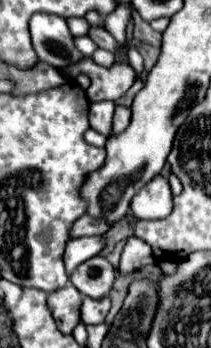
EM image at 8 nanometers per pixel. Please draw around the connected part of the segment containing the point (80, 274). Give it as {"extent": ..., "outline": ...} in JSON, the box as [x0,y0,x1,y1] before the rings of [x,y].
{"extent":[69,256,115,298],"outline":[[[95,256],[77,266],[69,280],[79,292],[83,292],[83,296],[103,298],[113,288],[115,268],[103,256]]]}

